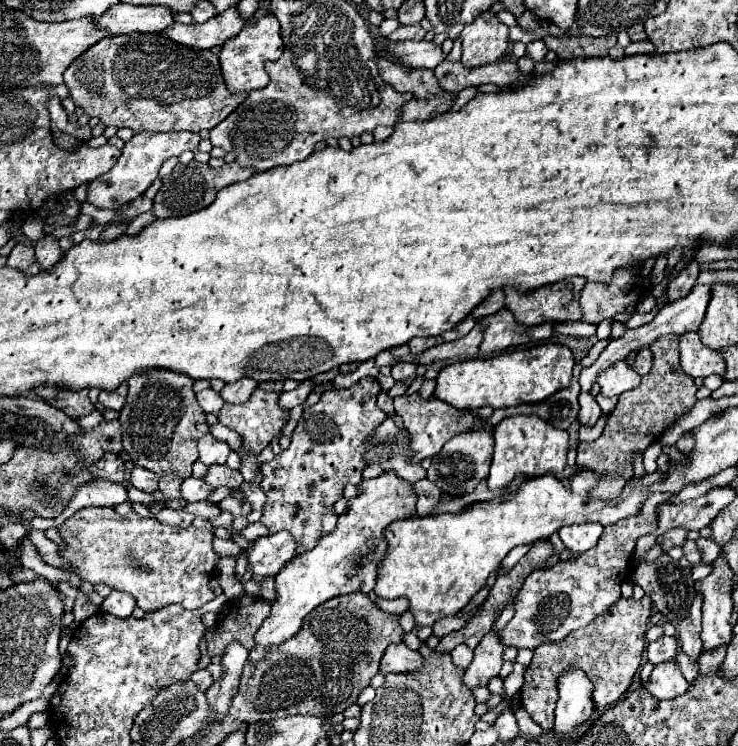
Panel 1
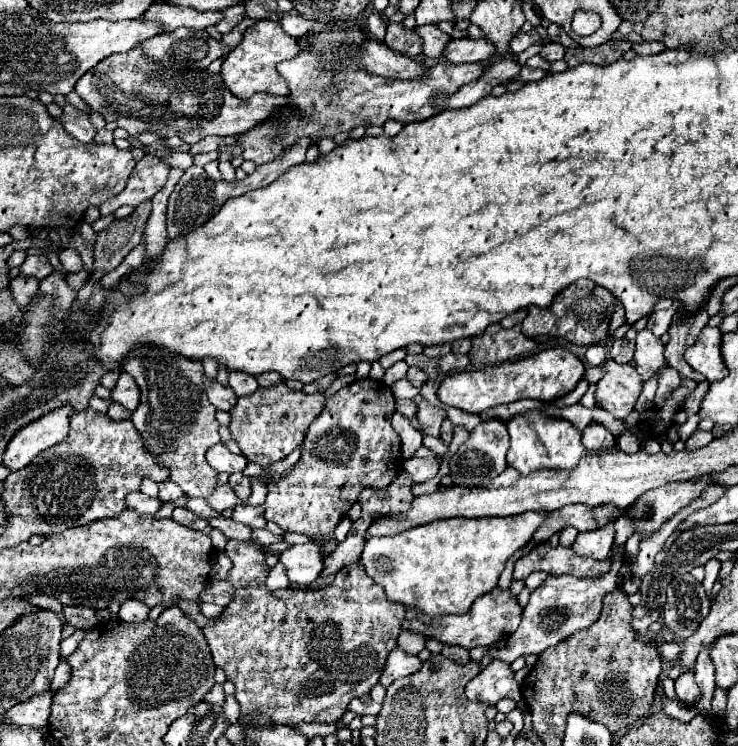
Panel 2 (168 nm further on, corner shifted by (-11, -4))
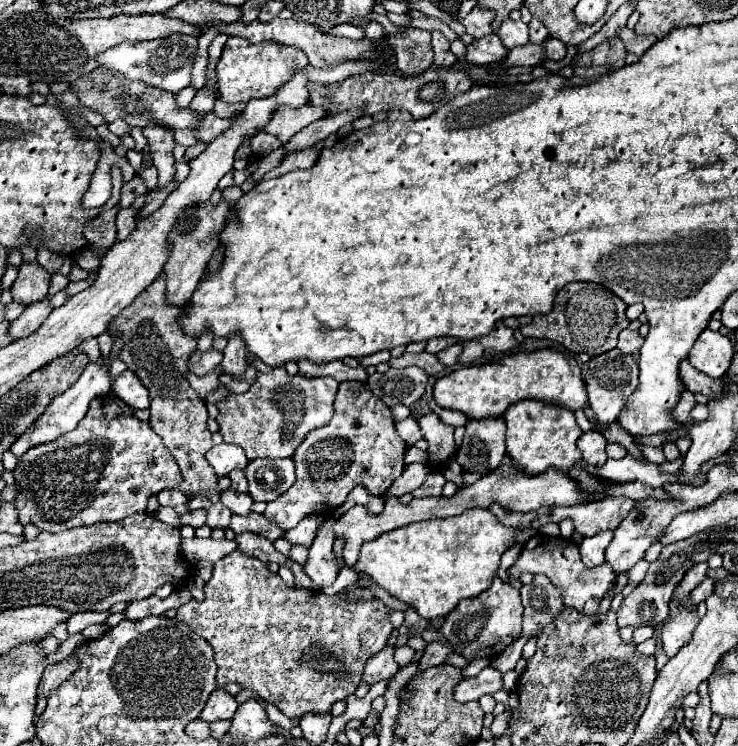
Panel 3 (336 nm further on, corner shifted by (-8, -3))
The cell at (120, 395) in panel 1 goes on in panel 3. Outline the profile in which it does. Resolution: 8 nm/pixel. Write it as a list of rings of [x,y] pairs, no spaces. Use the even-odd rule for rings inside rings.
[[[124,371],[112,385],[112,391],[130,407],[134,409],[148,409],[150,399],[148,399],[148,391],[144,389],[144,385],[140,383],[140,379],[132,373],[132,371]]]

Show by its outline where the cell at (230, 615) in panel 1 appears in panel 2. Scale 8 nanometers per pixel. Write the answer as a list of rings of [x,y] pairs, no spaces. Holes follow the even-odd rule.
[[[229,540],[225,554],[233,562],[227,582],[235,588],[235,594],[215,622],[201,628],[201,632],[209,642],[215,666],[221,668],[227,680],[237,688],[235,698],[241,704],[241,714],[259,710],[259,714],[251,718],[259,724],[291,726],[297,722],[337,722],[353,698],[361,698],[379,682],[385,658],[395,648],[401,632],[405,606],[391,602],[383,588],[365,574],[363,566],[357,564],[345,566],[335,582],[323,590],[285,588],[271,592],[265,586],[271,568],[255,546]]]

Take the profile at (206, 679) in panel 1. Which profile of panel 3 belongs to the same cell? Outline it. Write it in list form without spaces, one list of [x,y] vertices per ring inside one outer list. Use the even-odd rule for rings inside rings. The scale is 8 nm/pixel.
[[[216,689],[216,693],[212,693],[204,711],[200,713],[200,719],[208,723],[220,721],[220,719],[232,719],[232,713],[236,713],[236,705],[238,703],[230,693],[226,693],[224,689]]]

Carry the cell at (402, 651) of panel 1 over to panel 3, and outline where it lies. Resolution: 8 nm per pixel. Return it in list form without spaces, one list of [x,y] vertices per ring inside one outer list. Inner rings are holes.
[[[386,645],[380,653],[376,653],[374,657],[368,659],[362,681],[374,685],[378,681],[388,681],[398,673],[400,665],[394,661],[394,647]]]

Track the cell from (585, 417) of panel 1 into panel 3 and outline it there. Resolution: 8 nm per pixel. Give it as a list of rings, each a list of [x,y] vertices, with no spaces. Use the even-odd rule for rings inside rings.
[[[586,431],[582,433],[578,447],[582,451],[582,457],[590,463],[590,465],[604,465],[608,455],[606,455],[606,439],[600,431]]]

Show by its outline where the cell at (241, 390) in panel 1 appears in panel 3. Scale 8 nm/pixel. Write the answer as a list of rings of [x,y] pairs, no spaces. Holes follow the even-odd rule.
[[[240,337],[228,339],[228,345],[224,349],[224,359],[222,359],[220,365],[222,365],[226,375],[232,375],[236,379],[244,377],[248,363],[246,363],[246,349],[244,349],[244,343],[242,343]]]

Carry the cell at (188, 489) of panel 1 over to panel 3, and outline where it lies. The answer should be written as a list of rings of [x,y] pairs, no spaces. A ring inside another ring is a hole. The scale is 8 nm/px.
[[[232,489],[222,491],[220,495],[222,503],[236,515],[248,515],[250,513],[250,505],[252,505],[252,497],[246,493],[236,493]]]

